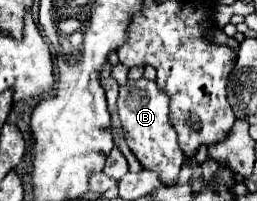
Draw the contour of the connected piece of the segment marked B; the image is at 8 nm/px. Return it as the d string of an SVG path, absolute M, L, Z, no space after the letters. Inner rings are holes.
M144 77L128 81L126 85L120 87L118 93L118 113L124 129L124 139L132 149L132 153L142 163L142 167L156 171L162 183L172 185L186 157L184 153L180 153L176 131L168 121L168 95L154 81L148 81Z

